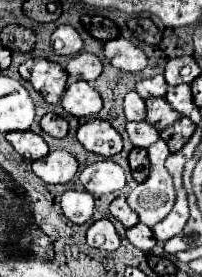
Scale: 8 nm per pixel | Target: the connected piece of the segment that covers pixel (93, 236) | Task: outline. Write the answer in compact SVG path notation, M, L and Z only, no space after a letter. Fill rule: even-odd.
M99 219L95 221L89 231L87 231L87 243L95 249L103 251L115 251L121 245L121 239L115 231L115 225L109 219Z

